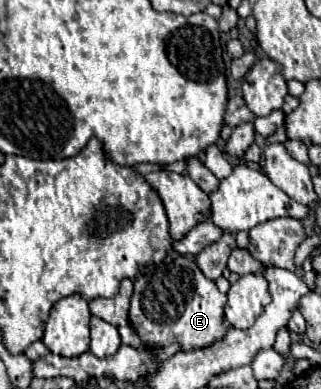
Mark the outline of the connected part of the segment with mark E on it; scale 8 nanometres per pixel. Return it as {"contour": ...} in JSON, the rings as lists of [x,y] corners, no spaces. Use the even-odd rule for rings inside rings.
{"contour":[[[178,256],[178,260],[166,262],[150,274],[136,276],[130,322],[144,344],[168,346],[178,342],[184,350],[196,350],[220,340],[228,332],[230,324],[224,318],[224,306],[226,294],[200,272],[192,258]]]}

